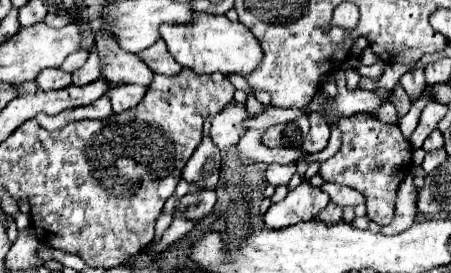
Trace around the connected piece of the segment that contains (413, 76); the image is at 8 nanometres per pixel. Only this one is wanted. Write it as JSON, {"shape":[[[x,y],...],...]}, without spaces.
{"shape":[[[424,66],[408,70],[408,72],[400,78],[400,84],[402,84],[402,88],[406,90],[406,94],[408,94],[412,100],[416,100],[414,96],[418,96],[420,90],[426,86],[426,80],[424,80]]]}

